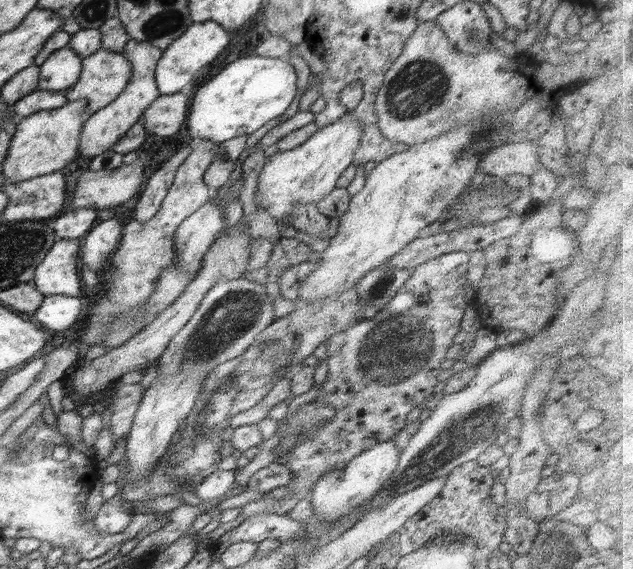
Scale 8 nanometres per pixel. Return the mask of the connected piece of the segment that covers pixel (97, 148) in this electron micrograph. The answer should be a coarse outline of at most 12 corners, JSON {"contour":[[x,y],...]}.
{"contour":[[129,38],[125,89],[84,121],[78,139],[90,159],[111,150],[160,96],[163,50]]}

